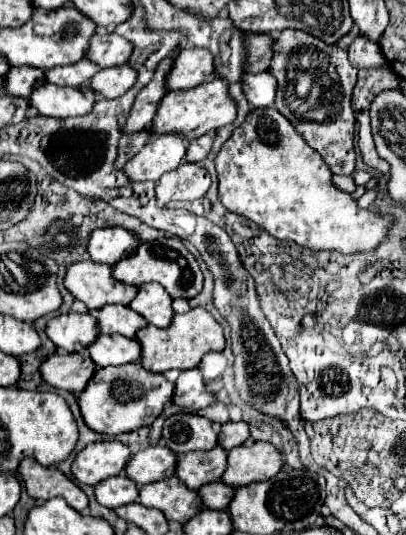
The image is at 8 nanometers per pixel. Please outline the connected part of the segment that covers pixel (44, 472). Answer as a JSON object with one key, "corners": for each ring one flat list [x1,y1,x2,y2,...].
{"corners":[[23,459,23,463,19,463,17,473,21,475,29,497,37,501,63,497,67,505,73,507,75,511,79,513,87,511,87,495,71,479,67,479,59,469,43,467,35,463,35,459]]}

